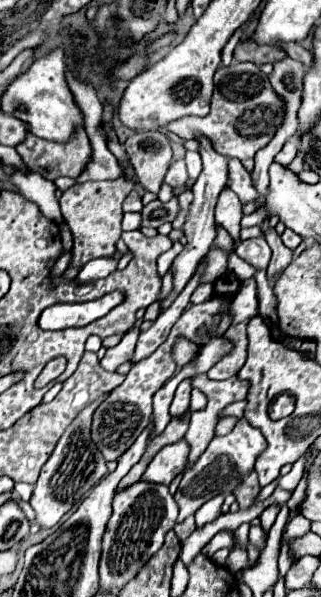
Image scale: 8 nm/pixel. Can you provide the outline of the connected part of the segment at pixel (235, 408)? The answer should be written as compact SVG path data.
M238 401L235 402L229 406L227 406L219 415L219 419L222 419L226 416L234 416L239 418L242 418L244 415L244 409L246 407L246 401Z

